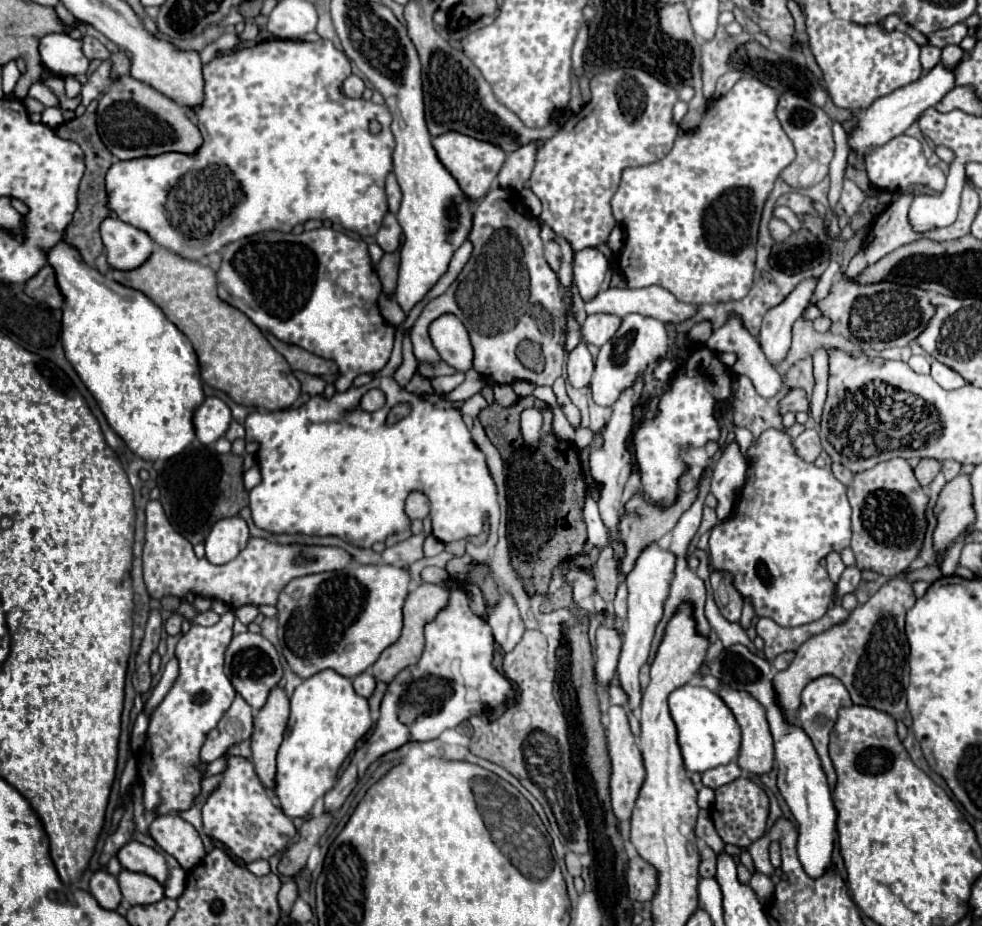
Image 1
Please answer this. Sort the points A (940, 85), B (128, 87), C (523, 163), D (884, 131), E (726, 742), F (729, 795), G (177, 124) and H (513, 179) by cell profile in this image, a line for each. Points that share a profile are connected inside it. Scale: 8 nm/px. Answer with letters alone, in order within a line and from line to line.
A D
B G
C H
E
F

